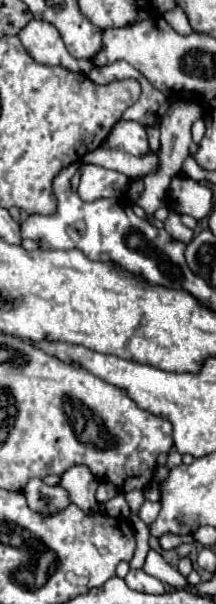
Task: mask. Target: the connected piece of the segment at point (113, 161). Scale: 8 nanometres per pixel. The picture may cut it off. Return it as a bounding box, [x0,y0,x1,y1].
[83,148,157,180]

